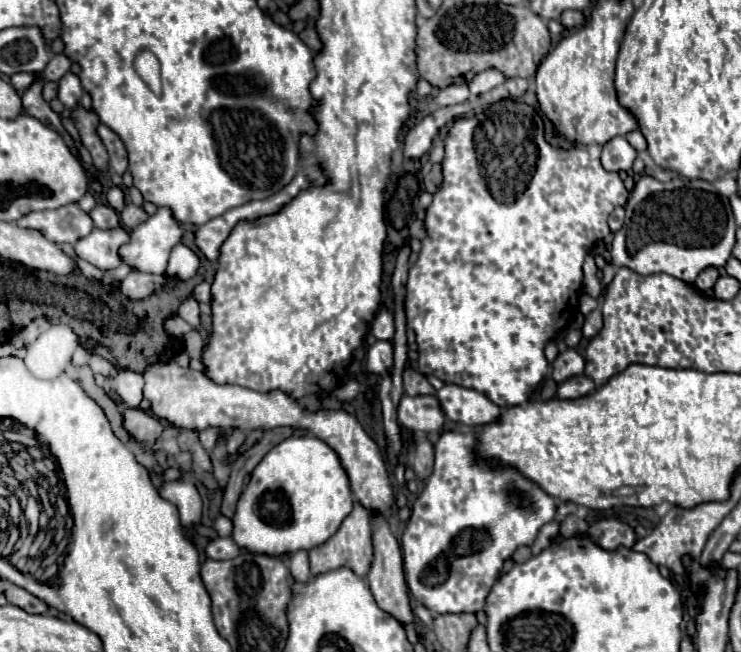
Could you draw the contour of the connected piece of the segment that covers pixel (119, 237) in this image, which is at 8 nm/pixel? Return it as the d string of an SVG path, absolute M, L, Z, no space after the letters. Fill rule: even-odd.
M121 227L111 229L111 231L93 229L87 237L75 243L75 253L79 259L89 261L101 271L107 271L121 265L121 257L117 251L127 241L129 241L129 235Z

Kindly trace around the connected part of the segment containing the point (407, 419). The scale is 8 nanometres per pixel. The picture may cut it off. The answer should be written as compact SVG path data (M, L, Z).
M403 395L399 403L399 423L411 431L437 435L445 425L445 413L435 395Z

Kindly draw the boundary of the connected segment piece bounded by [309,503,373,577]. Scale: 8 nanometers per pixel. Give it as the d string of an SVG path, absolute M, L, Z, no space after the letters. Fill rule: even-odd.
M355 503L353 511L341 523L339 531L329 541L325 541L323 545L309 551L311 577L321 575L323 571L331 571L335 567L347 567L347 569L355 571L355 575L365 577L369 567L371 567L371 555L373 555L373 547L371 547L371 515L369 515L369 511L365 507Z

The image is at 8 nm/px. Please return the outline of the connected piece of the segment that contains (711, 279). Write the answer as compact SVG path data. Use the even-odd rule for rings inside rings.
M707 267L707 271L701 271L699 273L699 279L695 279L695 287L701 289L701 291L713 289L717 277L719 277L719 271L715 267Z

